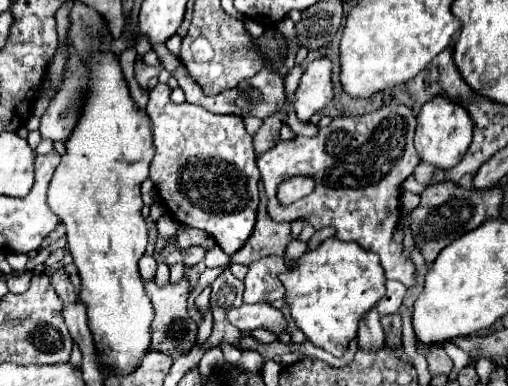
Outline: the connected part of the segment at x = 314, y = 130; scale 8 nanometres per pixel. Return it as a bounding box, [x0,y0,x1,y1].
[288,106,318,138]

